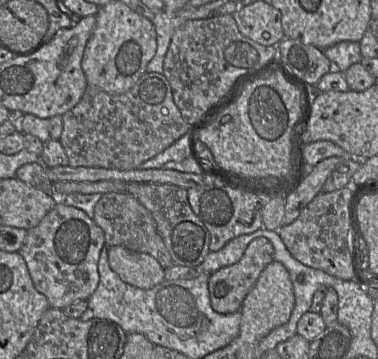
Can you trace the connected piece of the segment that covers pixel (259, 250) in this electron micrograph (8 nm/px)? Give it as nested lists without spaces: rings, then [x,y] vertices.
[[[258,237],[248,244],[242,258],[237,263],[210,274],[208,290],[212,309],[219,314],[231,314],[239,311],[243,300],[255,285],[261,272],[274,261],[273,257],[272,243],[265,237]]]

